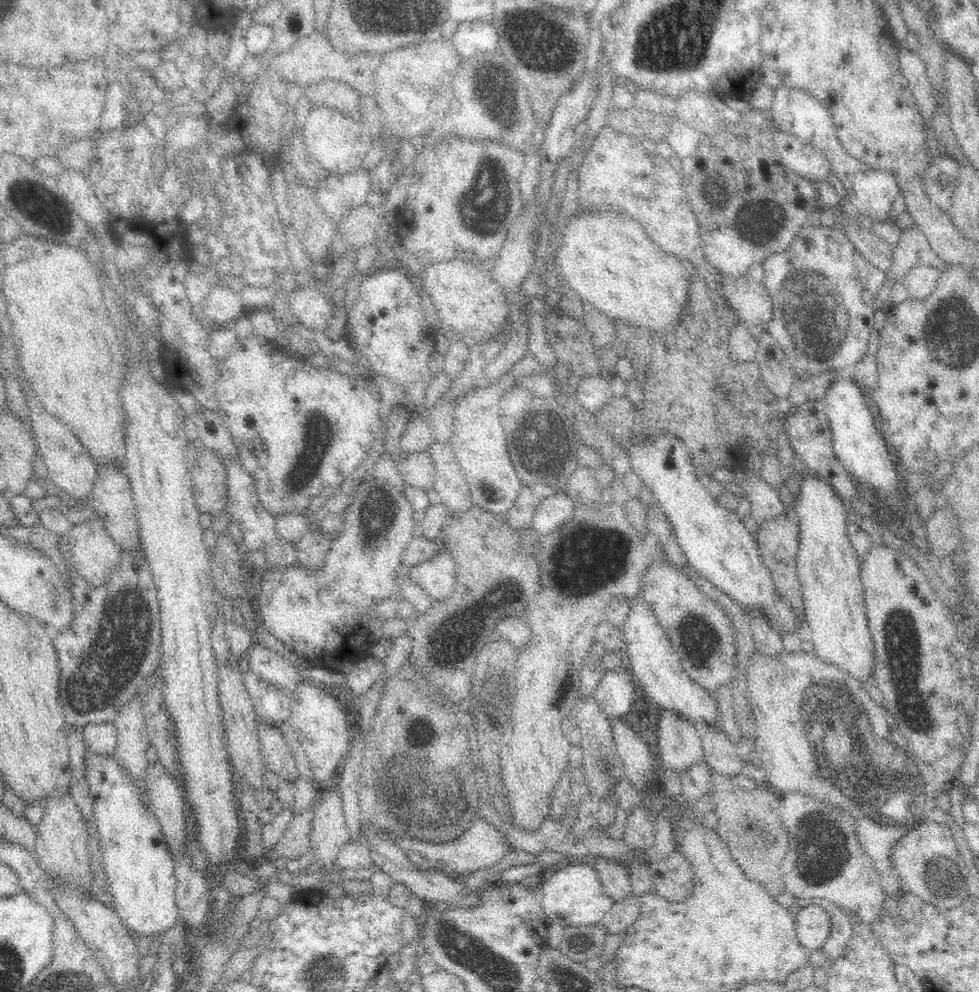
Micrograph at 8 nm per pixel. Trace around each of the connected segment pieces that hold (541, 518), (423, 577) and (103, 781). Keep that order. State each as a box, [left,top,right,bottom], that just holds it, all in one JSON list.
[[534,494,572,534],[407,547,456,607],[84,752,180,940]]

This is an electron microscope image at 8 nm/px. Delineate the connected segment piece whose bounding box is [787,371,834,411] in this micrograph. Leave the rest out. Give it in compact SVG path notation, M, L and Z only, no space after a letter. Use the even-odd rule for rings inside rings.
M834 371L826 372L818 377L811 377L807 380L796 379L794 387L787 399L790 402L792 411L798 411L801 407L813 401L823 401L825 392L834 382Z

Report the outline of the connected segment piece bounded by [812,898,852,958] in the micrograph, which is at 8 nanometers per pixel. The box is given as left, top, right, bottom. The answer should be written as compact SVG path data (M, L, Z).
M820 898L812 900L812 904L822 906L830 918L830 932L822 950L828 954L828 958L838 958L838 954L844 952L846 944L852 938L850 916L844 910L840 910L838 906L834 906L833 903L830 904L830 902Z

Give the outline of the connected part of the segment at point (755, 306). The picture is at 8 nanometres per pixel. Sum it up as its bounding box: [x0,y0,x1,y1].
[724,277,774,333]

